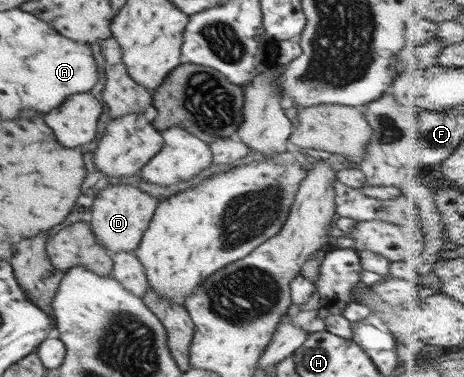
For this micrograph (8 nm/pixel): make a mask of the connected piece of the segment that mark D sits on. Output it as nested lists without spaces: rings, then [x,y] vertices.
[[[113,182],[103,186],[92,205],[90,225],[95,241],[111,254],[136,250],[149,227],[158,203],[158,199],[129,185]]]

